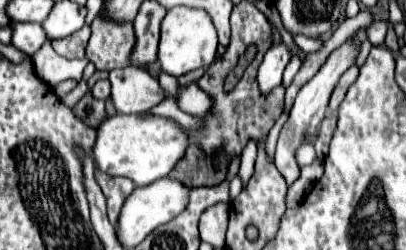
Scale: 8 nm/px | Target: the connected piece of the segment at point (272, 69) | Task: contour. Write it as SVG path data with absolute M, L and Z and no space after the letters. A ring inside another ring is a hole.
M278 44L266 52L258 68L258 88L262 94L270 94L276 86L282 84L282 72L288 60L290 60L290 54L284 44Z

